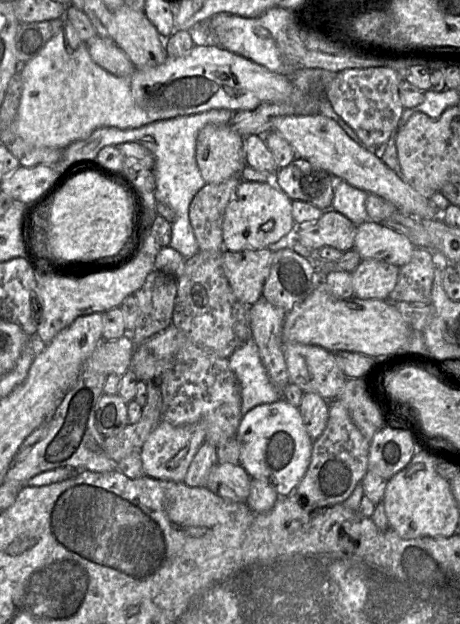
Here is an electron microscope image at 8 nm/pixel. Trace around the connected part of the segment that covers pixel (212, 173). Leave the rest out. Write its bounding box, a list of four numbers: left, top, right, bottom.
[196,125,246,183]

